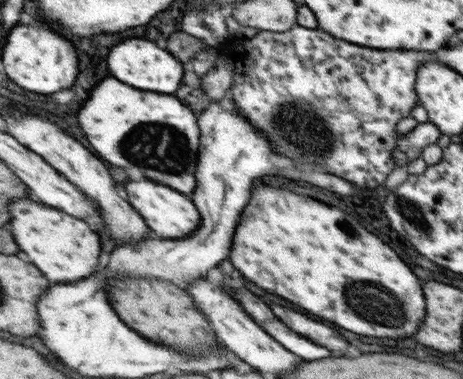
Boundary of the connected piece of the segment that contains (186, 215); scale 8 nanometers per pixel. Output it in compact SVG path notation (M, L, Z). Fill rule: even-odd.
M129 182L125 186L127 194L129 194L129 202L133 204L133 208L143 216L147 221L152 234L155 237L168 239L185 239L189 235L195 233L201 224L201 214L195 208L195 204L191 202L192 198L187 198L185 194L181 194L179 190L167 188L167 185L153 182Z

